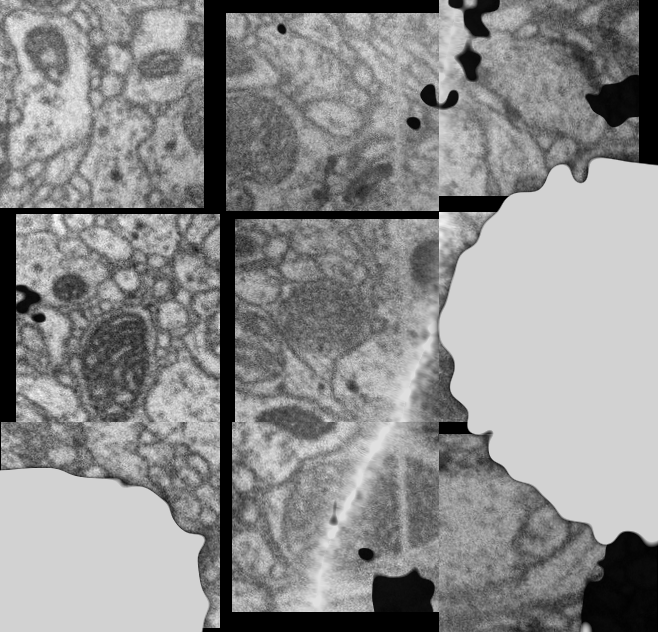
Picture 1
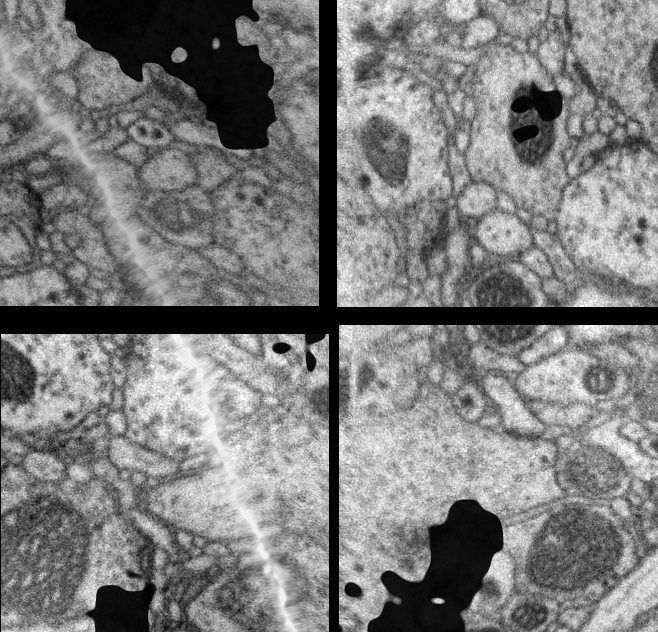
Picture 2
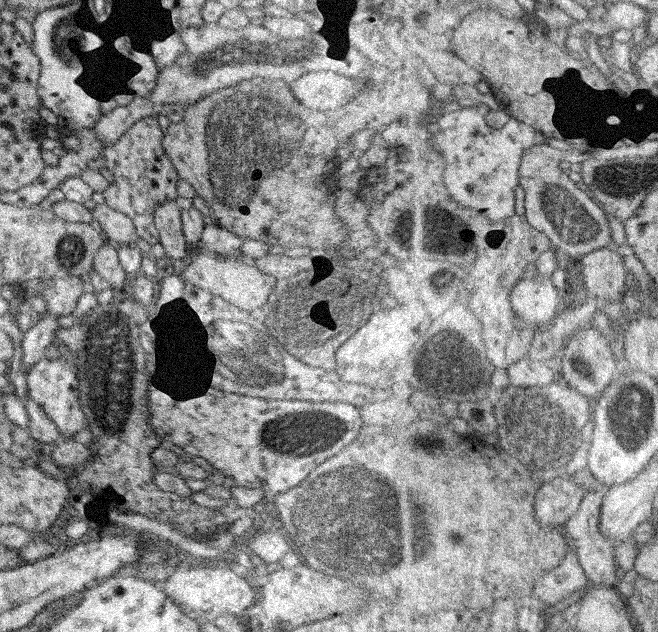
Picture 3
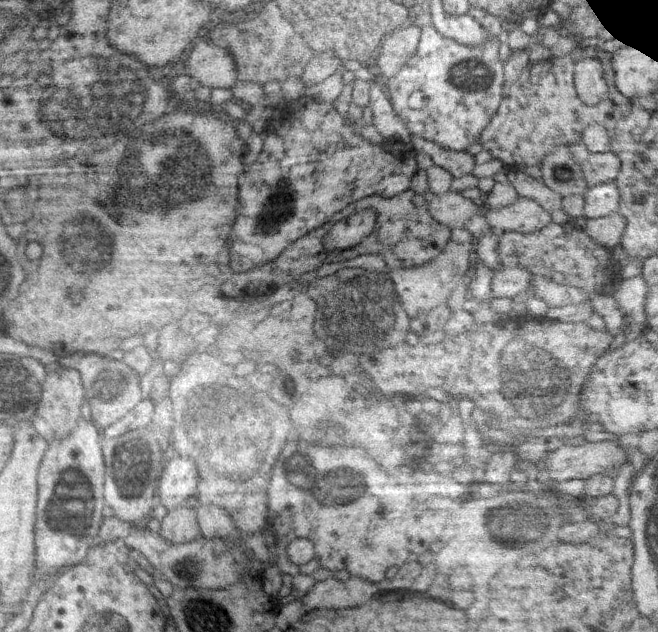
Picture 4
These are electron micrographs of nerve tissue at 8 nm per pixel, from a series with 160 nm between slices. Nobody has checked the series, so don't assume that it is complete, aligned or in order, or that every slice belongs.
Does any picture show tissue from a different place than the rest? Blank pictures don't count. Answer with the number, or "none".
none

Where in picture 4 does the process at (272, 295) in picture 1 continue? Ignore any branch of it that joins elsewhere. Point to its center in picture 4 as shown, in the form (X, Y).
(418, 288)

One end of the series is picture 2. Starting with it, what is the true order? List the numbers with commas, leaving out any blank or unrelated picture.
2, 4, 3, 1

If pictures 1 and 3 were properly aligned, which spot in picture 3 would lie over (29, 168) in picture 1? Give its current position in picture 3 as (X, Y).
(59, 154)

